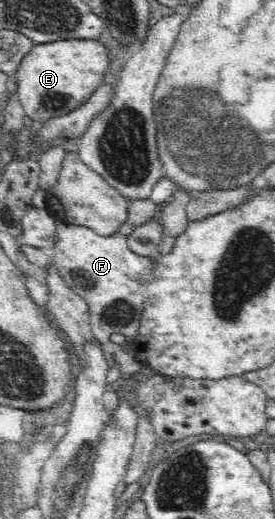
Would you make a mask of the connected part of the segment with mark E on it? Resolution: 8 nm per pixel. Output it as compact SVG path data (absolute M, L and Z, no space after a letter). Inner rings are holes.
M97 38L34 44L29 52L19 66L17 96L25 114L38 123L74 111L112 69L109 50Z

